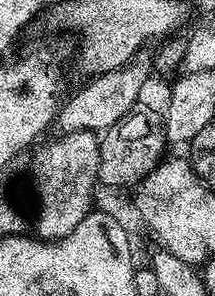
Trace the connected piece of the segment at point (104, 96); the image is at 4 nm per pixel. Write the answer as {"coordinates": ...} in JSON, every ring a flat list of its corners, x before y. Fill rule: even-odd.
{"coordinates":[[140,61,126,63,125,66,114,71,105,71,102,75,92,76,85,84,62,102,55,120,58,132,91,131,104,133,108,127,115,125,127,114,131,108,138,106,141,90,145,87,145,78,150,68,144,67],[149,70,149,71,148,71]]}

